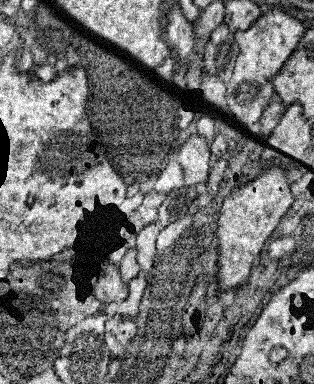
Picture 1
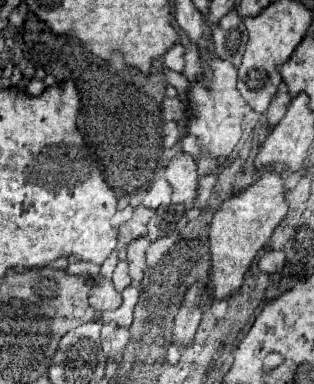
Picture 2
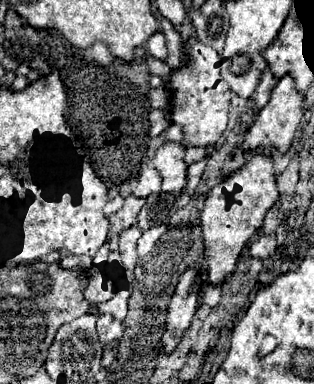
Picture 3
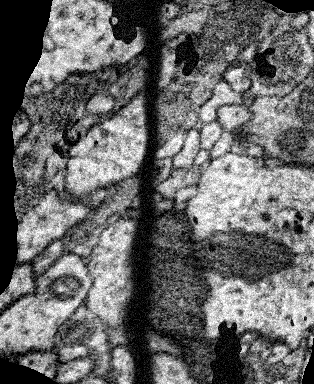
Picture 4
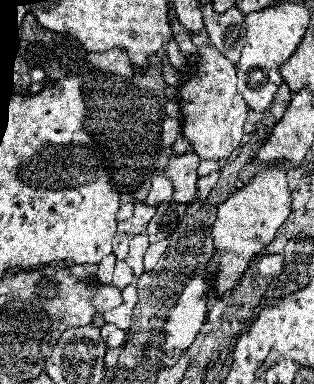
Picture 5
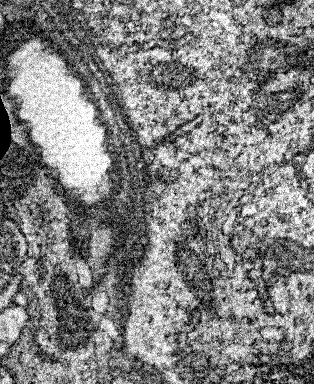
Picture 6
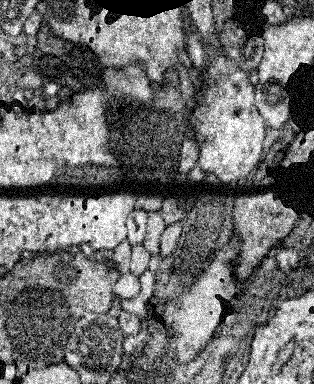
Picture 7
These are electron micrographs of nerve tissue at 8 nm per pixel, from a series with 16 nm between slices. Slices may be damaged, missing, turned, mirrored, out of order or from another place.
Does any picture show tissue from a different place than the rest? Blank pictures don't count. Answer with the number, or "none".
6

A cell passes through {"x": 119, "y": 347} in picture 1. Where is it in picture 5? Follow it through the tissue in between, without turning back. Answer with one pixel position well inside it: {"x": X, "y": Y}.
{"x": 114, "y": 337}

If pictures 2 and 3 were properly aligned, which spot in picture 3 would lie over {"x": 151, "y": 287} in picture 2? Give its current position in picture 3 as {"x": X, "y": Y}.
{"x": 144, "y": 277}

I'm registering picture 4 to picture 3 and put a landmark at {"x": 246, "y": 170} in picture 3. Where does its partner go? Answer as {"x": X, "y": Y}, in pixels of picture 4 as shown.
{"x": 93, "y": 184}

